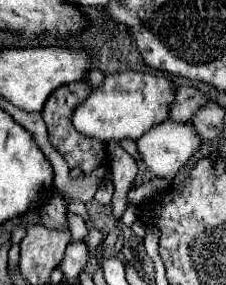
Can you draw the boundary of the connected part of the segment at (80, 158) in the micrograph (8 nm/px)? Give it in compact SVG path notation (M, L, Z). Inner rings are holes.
M73 83L73 85L61 85L61 89L55 89L49 99L45 101L45 107L41 111L43 121L47 123L47 131L49 131L49 141L51 145L63 155L63 159L69 163L69 167L81 167L83 173L93 171L97 165L103 165L107 161L107 151L105 151L105 143L97 141L97 139L89 139L85 135L81 135L79 131L75 131L75 127L71 125L71 113L77 107L77 103L81 103L87 95L89 95L91 87L87 83Z

